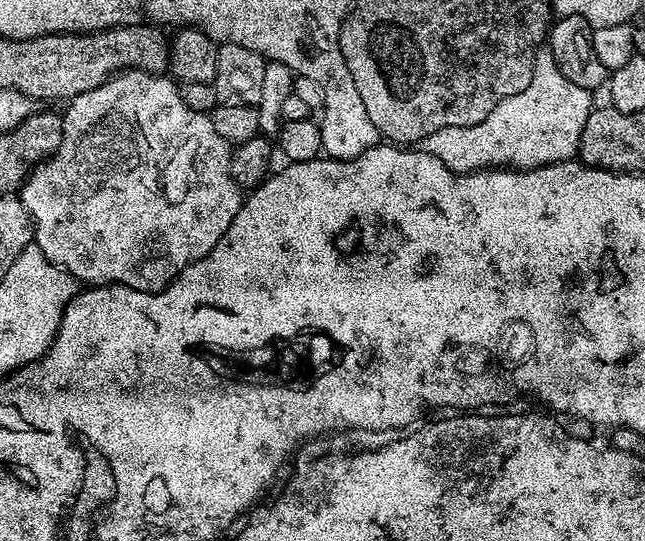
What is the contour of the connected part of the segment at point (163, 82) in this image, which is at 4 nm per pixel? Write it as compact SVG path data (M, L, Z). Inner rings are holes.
M129 70L118 72L102 86L94 90L86 90L82 94L73 96L67 101L63 109L64 133L62 134L62 146L48 159L36 165L28 174L22 187L20 187L18 198L26 206L26 210L32 219L32 230L34 233L34 243L54 262L54 266L64 268L77 281L88 286L99 286L102 284L127 284L129 288L137 288L140 292L158 292L165 288L186 266L206 258L214 246L230 230L230 222L238 214L242 203L242 188L236 184L231 176L231 156L233 149L214 130L214 122L207 112L190 110L186 102L182 102L182 94L177 81L164 76L155 76L152 72L145 70Z

